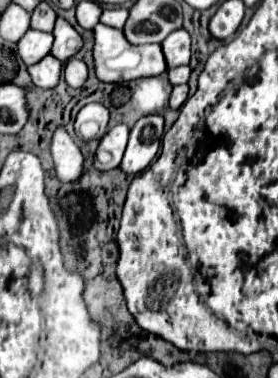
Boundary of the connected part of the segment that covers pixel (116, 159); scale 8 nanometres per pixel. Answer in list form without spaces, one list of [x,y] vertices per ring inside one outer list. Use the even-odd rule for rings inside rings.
[[[117,125],[105,133],[95,153],[95,169],[109,171],[119,167],[125,145],[127,145],[127,135],[129,135],[127,125]]]

